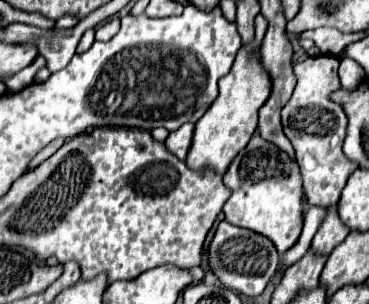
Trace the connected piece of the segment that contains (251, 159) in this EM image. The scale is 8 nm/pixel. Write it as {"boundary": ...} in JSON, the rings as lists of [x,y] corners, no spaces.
{"boundary":[[[254,133],[248,147],[244,147],[242,153],[234,157],[222,179],[232,191],[230,199],[224,203],[224,215],[228,223],[268,237],[280,255],[298,241],[304,223],[302,175],[298,163],[282,149]]]}

